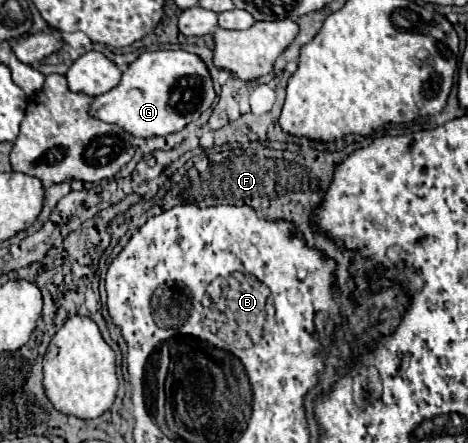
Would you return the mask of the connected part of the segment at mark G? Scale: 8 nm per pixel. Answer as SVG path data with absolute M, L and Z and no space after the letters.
M152 51L152 53L142 53L132 65L128 65L128 69L122 73L122 81L114 89L94 97L90 115L106 123L116 123L136 137L168 135L180 131L190 121L196 121L200 113L204 113L212 105L214 97L216 93L214 93L210 71L198 55L190 51Z

